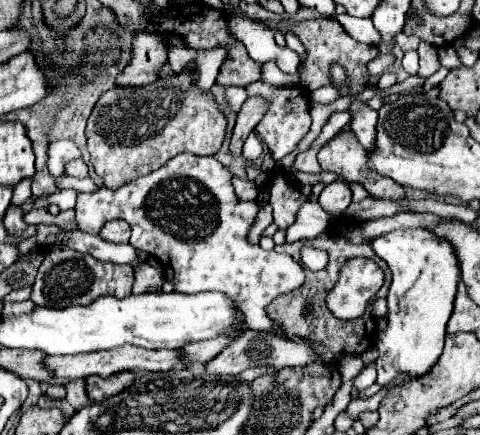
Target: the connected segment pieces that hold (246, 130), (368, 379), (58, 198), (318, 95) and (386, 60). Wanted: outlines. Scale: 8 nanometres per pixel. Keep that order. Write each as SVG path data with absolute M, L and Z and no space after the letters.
M246 100L238 118L236 118L234 134L230 140L230 154L232 156L238 156L242 152L242 144L252 134L254 124L258 124L258 116L262 116L262 108L258 108L258 104L254 104L254 100Z
M370 362L370 364L364 364L360 374L354 378L354 388L356 390L364 390L374 382L376 382L376 364Z
M76 190L56 192L56 194L52 194L50 198L37 200L34 203L34 208L36 208L36 206L48 207L51 204L58 204L58 206L60 206L60 210L70 210L70 208L74 208L74 204L76 204L76 196L78 196L78 192L76 192Z
M333 85L323 86L311 93L311 99L322 104L329 104L339 96L339 91Z
M391 53L381 54L367 64L368 73L371 78L382 75L383 71L395 61L395 56Z

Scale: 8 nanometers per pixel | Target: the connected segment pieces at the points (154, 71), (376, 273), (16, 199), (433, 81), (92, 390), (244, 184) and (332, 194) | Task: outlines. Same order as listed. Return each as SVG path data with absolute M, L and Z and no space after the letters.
M140 30L132 42L132 56L126 68L116 76L116 86L142 86L158 80L166 64L168 48L158 34Z
M352 258L342 266L336 286L326 296L326 306L340 320L354 320L364 314L383 283L384 272L376 262Z
M22 180L22 184L14 186L12 206L22 206L30 198L30 180Z
M441 67L435 74L433 74L432 76L430 76L425 84L424 84L424 91L427 92L429 91L430 89L438 86L441 81L448 75L448 73L450 72L451 70L446 68L446 67Z
M126 370L126 372L116 372L108 378L100 378L100 376L88 376L86 378L86 390L88 390L88 398L92 402L102 402L110 396L120 394L122 390L130 388L134 382L136 374Z
M232 176L232 184L234 184L236 196L238 196L240 200L256 200L256 198L258 198L260 188L258 188L254 182L248 182L248 180L242 180L242 178L238 178L238 176Z
M334 180L332 184L328 184L328 186L322 190L318 202L320 202L320 206L322 206L328 214L338 216L338 214L342 214L342 212L348 208L348 204L352 202L350 186L348 186L344 180Z

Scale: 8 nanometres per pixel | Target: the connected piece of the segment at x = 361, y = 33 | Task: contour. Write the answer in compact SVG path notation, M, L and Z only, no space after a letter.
M340 14L336 20L344 26L344 30L358 42L362 44L378 44L380 42L380 32L376 32L374 24L370 18L354 18L350 14Z

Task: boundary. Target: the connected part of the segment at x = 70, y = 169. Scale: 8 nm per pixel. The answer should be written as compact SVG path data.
M82 158L70 160L70 162L66 164L66 174L68 174L68 176L74 176L74 178L86 178L86 176L88 176L88 166L84 164Z

